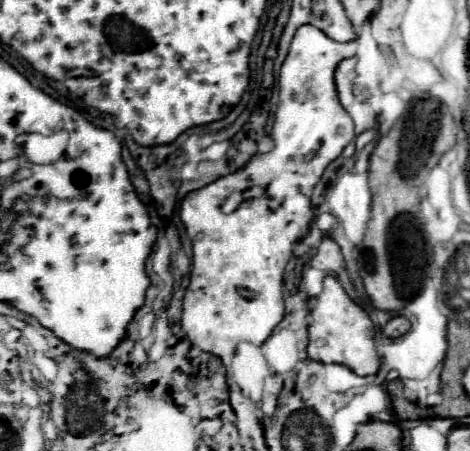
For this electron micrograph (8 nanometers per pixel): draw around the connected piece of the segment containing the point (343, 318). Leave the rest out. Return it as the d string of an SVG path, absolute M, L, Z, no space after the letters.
M334 275L324 277L324 289L316 297L308 325L308 357L320 363L342 363L356 375L374 375L380 369L380 357L374 349L374 325L368 313L356 305Z

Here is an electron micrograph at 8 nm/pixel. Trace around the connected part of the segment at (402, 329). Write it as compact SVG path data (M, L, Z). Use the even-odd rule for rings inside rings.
M394 317L394 319L390 319L390 321L386 323L384 335L386 335L386 337L400 337L400 335L404 335L408 329L410 329L410 321L408 321L406 317Z

